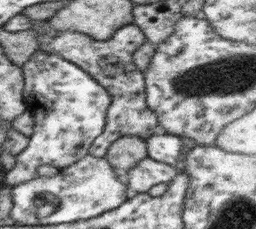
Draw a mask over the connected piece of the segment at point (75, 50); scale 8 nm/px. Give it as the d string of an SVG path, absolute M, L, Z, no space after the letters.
M33 20L30 28L38 33L36 50L61 56L64 60L69 60L69 63L74 63L111 96L104 129L92 141L88 149L89 156L104 158L109 145L124 135L136 135L143 139L153 135L155 127L159 125L157 116L146 105L144 77L142 71L132 62L132 53L146 41L135 24L129 23L120 27L103 41L91 39L88 35L76 31L57 31L48 25L47 20Z

